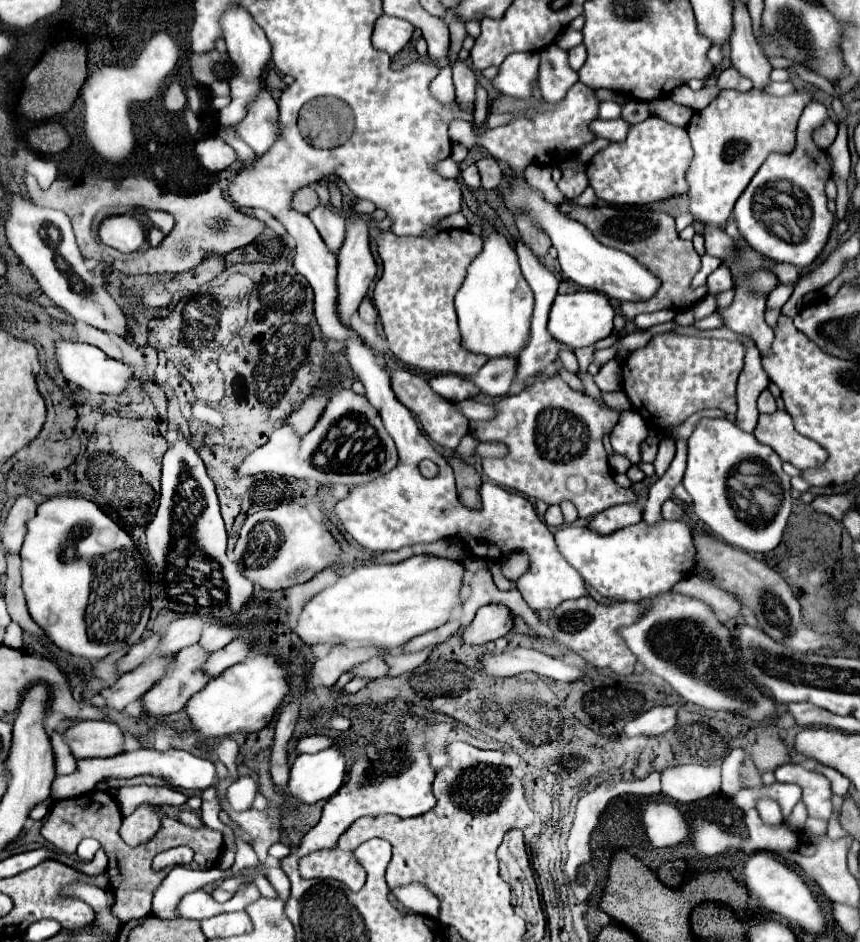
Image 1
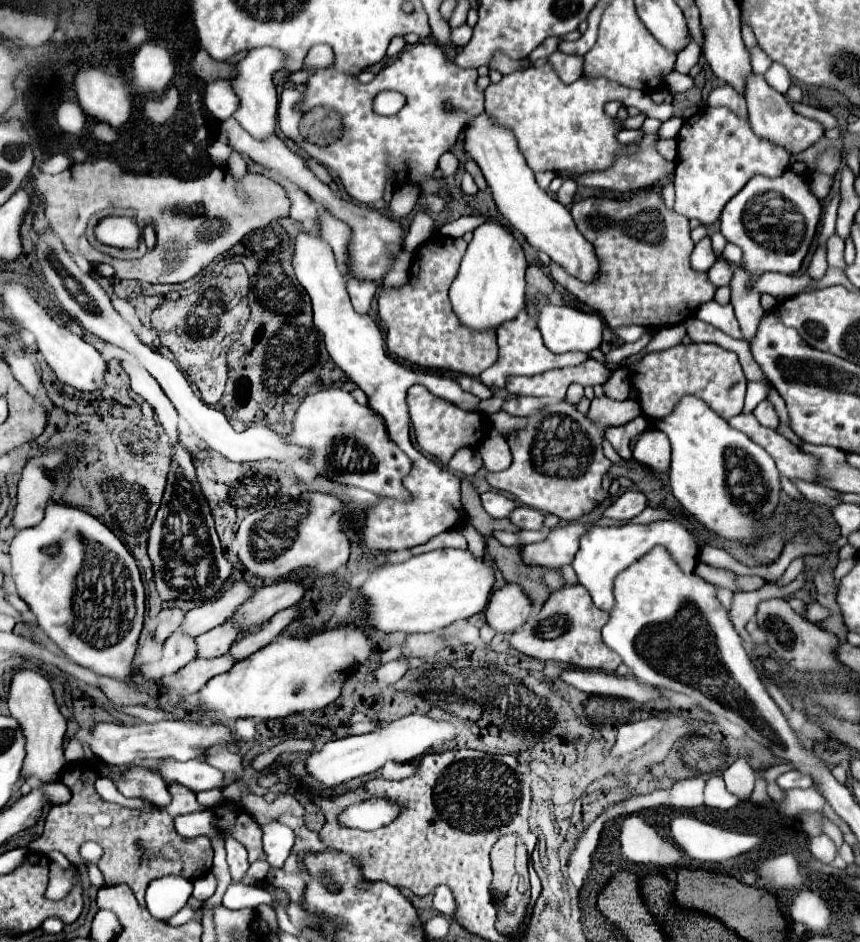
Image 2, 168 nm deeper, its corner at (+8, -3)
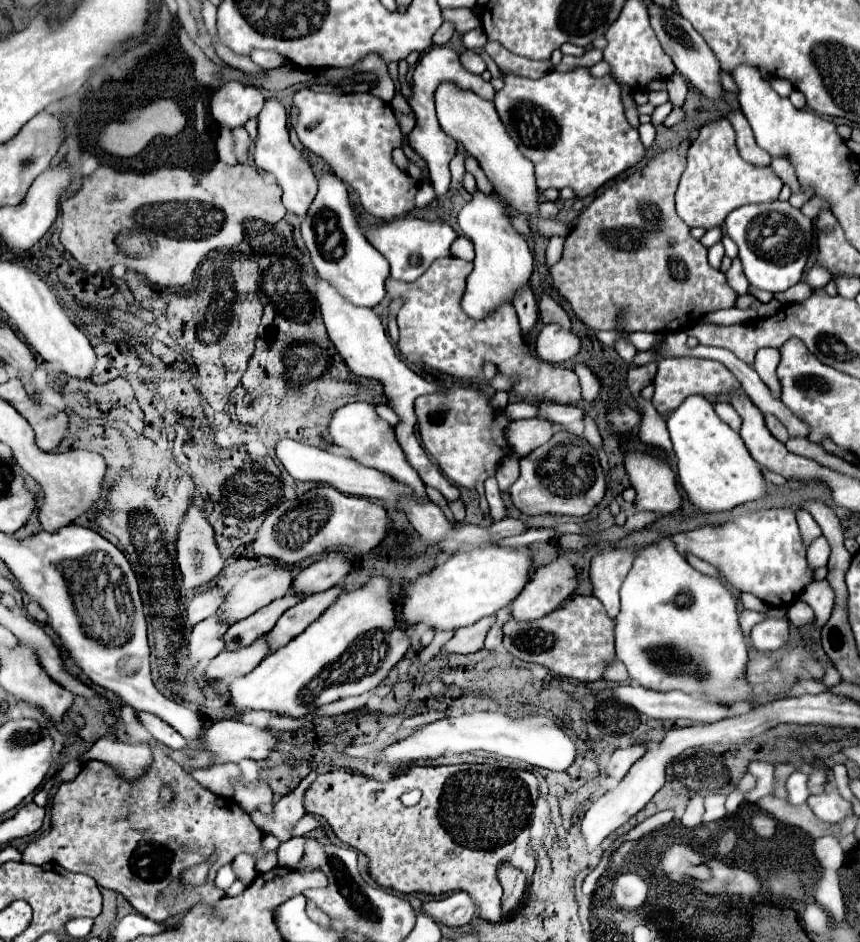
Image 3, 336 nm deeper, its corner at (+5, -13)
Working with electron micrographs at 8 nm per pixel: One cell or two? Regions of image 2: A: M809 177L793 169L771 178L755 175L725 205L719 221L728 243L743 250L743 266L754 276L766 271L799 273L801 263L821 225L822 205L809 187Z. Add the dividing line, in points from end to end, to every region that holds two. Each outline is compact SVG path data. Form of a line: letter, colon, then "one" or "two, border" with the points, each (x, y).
A: one

